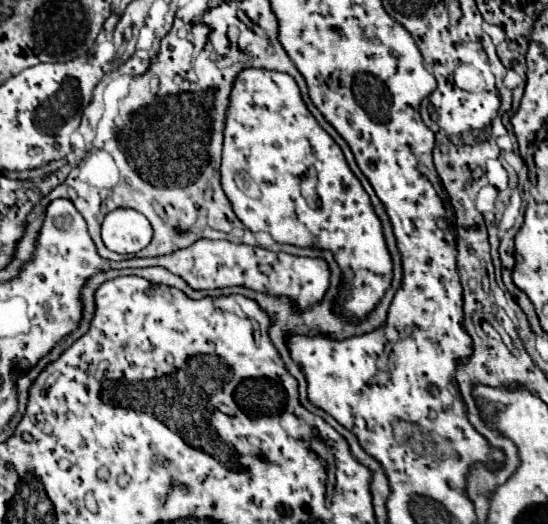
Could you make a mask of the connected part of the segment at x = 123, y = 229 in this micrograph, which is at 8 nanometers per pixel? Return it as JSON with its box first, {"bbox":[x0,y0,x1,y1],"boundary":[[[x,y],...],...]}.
{"bbox":[101,208,153,254],"boundary":[[[117,208],[105,216],[101,238],[103,244],[117,254],[135,254],[151,244],[153,228],[141,212]]]}

